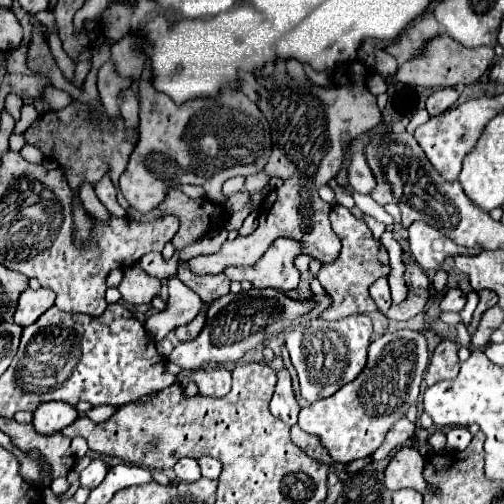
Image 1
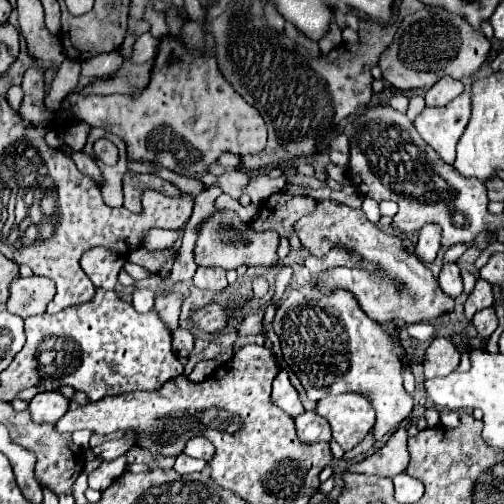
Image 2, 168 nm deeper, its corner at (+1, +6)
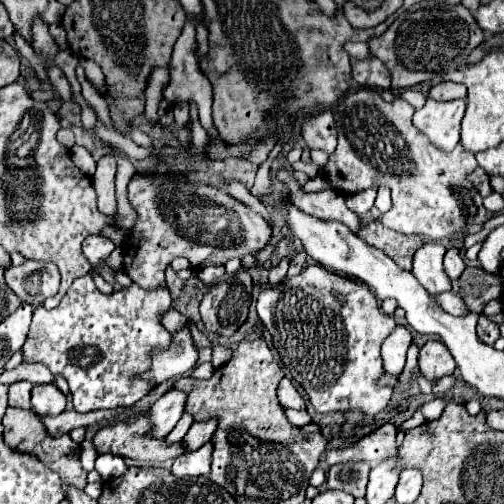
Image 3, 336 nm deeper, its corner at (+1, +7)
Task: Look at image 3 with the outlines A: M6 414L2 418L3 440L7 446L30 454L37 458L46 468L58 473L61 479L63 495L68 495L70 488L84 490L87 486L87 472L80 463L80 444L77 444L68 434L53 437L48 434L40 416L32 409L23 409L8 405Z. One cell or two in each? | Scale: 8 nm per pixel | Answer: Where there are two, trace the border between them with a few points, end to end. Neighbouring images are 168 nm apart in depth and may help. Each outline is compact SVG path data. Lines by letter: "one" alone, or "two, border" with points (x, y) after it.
A: one

